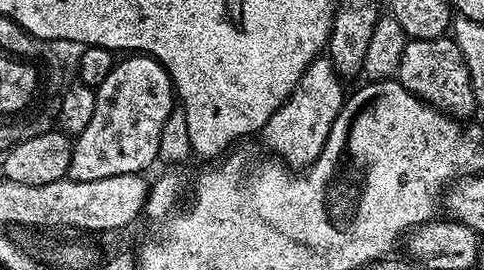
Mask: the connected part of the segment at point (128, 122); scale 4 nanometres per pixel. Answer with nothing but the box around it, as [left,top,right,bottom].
[69,53,176,182]

